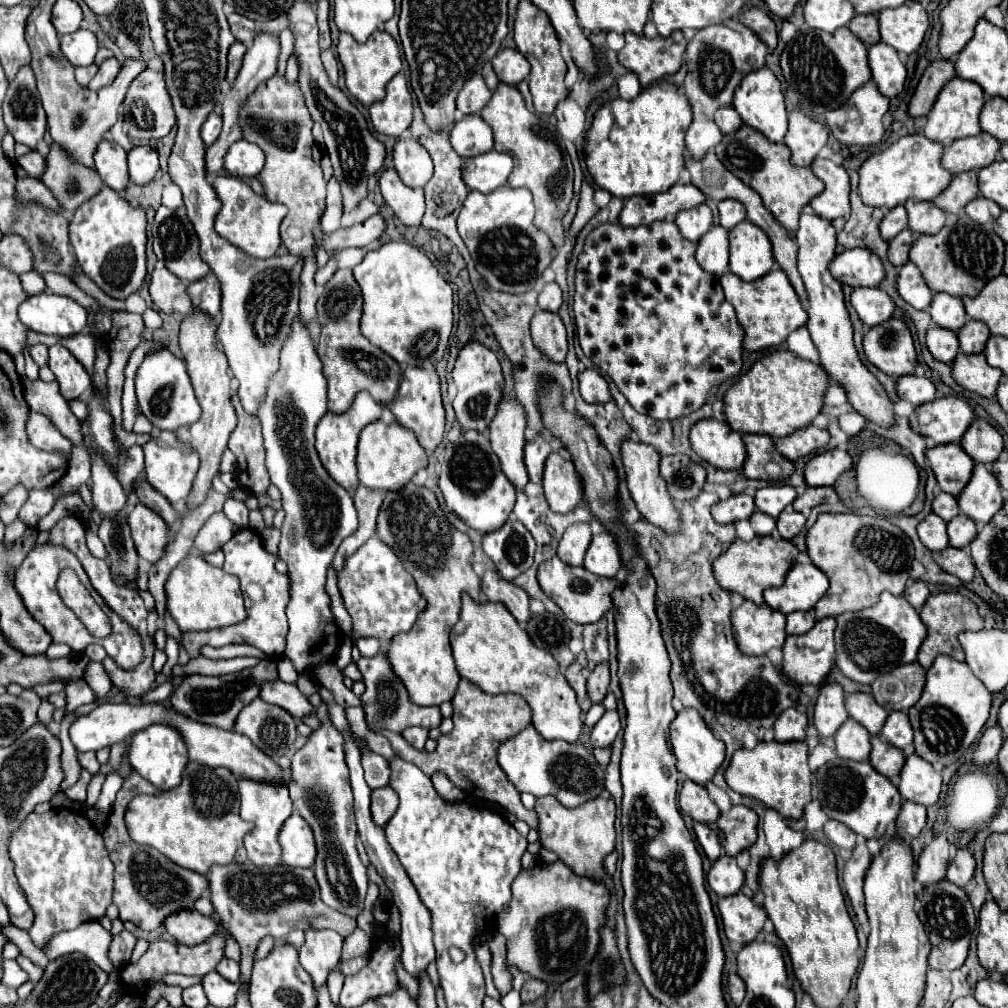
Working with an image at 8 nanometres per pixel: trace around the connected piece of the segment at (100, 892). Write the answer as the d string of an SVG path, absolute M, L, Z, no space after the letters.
M51 808L47 814L31 812L17 828L17 832L11 834L9 856L15 864L17 882L23 888L27 902L35 914L33 926L29 928L29 936L33 938L35 946L43 944L43 940L51 940L55 932L71 930L83 922L99 920L101 916L105 916L113 894L113 862L109 860L101 834L85 816L85 812L73 808Z

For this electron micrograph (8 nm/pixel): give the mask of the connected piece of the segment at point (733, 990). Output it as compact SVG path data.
M735 972L727 976L727 992L729 992L733 1004L737 1004L737 1006L745 998L745 984L743 984L743 980Z

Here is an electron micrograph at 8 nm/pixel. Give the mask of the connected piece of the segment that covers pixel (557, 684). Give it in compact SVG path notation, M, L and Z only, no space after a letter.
M463 594L461 602L461 618L451 630L453 658L461 678L471 680L487 694L521 694L533 710L533 728L543 740L565 740L577 744L583 732L581 708L553 656L535 648L527 632L515 624L515 618L507 608L503 608L503 604L475 602L467 594Z

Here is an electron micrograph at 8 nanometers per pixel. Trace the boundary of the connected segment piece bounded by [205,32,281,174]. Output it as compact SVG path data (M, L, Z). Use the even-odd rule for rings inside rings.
M261 32L255 36L255 42L253 46L247 50L245 54L245 60L243 60L243 68L239 72L239 78L235 80L235 84L231 86L231 90L227 92L225 96L225 102L223 102L223 130L221 130L221 136L215 140L215 144L211 144L205 152L205 168L207 168L207 174L215 174L215 172L221 172L223 170L223 156L225 152L229 150L229 146L237 140L241 140L241 128L239 128L239 122L237 122L237 112L239 112L239 104L261 84L265 82L267 78L271 78L273 74L277 74L277 64L279 64L279 54L281 54L281 46L279 46L279 36L273 34L273 32Z

